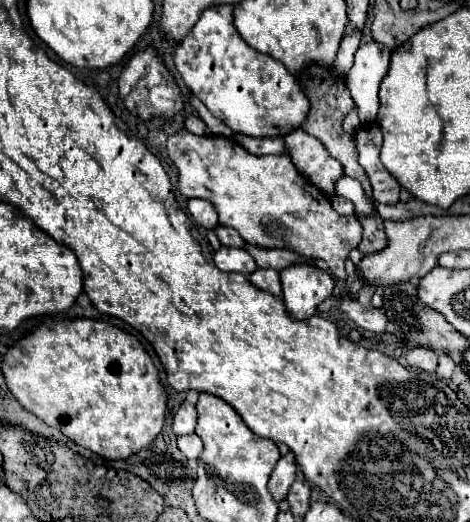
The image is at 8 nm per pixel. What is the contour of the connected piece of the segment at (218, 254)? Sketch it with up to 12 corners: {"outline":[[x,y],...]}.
{"outline":[[220,246],[214,264],[250,276],[258,268],[244,248]]}

